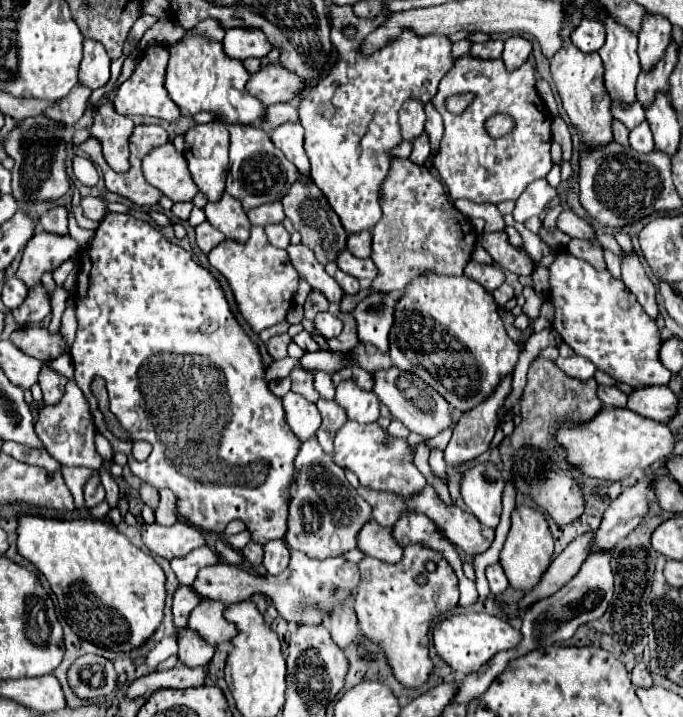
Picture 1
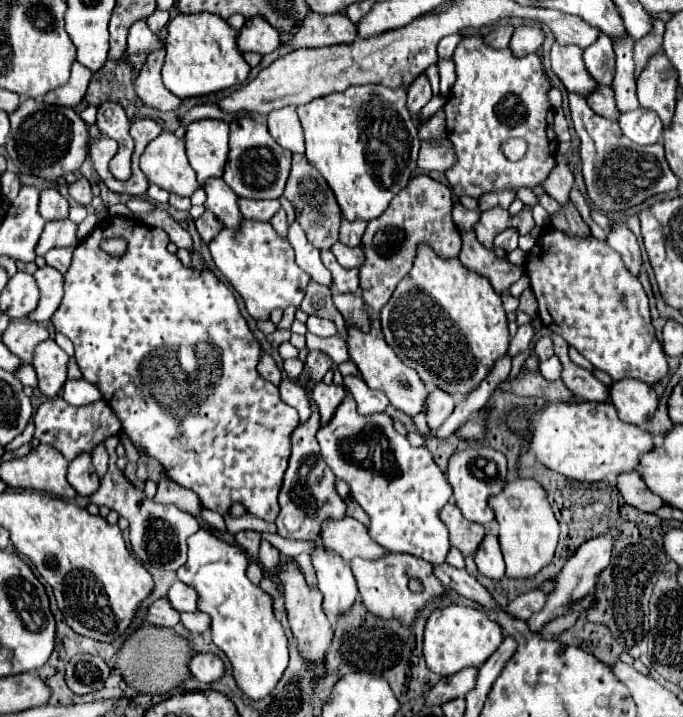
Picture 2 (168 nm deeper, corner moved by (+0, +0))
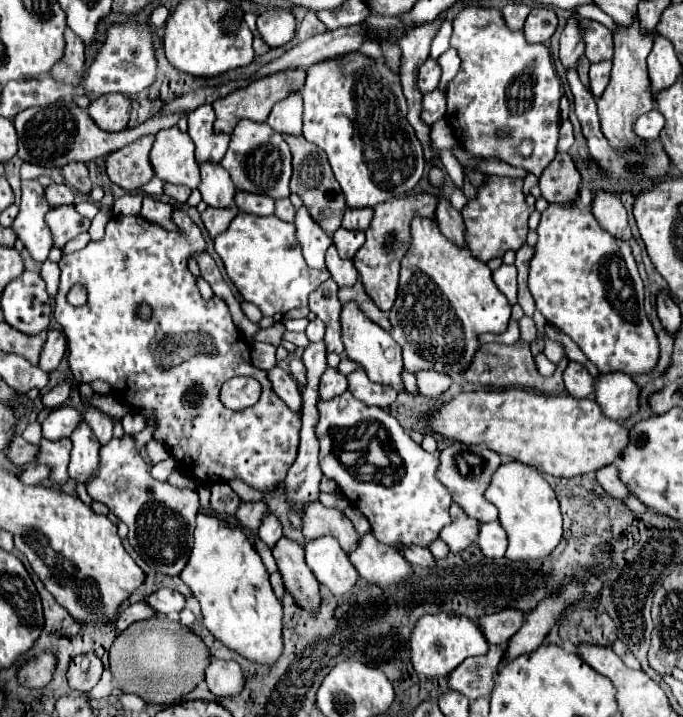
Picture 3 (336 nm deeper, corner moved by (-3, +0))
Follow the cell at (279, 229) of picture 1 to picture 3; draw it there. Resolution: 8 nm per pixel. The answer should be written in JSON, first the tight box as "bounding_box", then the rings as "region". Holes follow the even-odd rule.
{"bounding_box":[275,199,295,223],"region":[[[277,199],[277,201],[275,201],[275,215],[277,215],[279,219],[291,223],[293,217],[295,217],[295,207],[293,207],[293,203],[291,203],[289,199]]]}

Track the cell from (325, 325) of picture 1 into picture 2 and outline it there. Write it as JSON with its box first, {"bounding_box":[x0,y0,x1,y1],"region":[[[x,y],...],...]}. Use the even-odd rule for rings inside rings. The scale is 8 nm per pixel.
{"bounding_box":[306,315,338,337],"region":[[[314,315],[308,317],[306,327],[308,327],[310,333],[314,333],[314,335],[318,335],[318,337],[332,337],[332,335],[338,333],[334,321],[330,321],[330,319],[322,319],[322,317],[314,317]]]}

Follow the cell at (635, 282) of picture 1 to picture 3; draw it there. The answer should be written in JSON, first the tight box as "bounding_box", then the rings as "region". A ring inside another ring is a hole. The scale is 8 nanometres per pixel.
{"bounding_box":[591,189,627,239],"region":[[[597,189],[593,195],[591,211],[597,221],[613,235],[623,239],[623,229],[627,229],[627,211],[617,193]]]}

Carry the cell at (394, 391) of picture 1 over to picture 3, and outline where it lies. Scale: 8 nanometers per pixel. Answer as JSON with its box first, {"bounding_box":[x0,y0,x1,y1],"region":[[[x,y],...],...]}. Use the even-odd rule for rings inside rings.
{"bounding_box":[341,301,403,391],"region":[[[349,301],[341,309],[341,333],[343,333],[343,347],[349,359],[353,359],[357,365],[361,365],[367,371],[367,377],[375,383],[385,383],[393,385],[397,391],[403,389],[401,381],[401,369],[403,369],[403,359],[401,359],[401,347],[393,341],[393,337],[381,329],[377,323],[373,323],[365,313],[357,307],[355,301]]]}

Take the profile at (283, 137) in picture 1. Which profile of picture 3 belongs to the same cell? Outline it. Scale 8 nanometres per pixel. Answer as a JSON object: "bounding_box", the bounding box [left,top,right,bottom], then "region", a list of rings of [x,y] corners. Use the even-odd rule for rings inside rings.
{"bounding_box":[267,91,303,135],"region":[[[291,91],[291,97],[281,99],[267,123],[279,131],[279,133],[289,133],[289,135],[301,135],[301,111],[303,111],[303,101],[301,101],[301,93],[299,91]]]}

